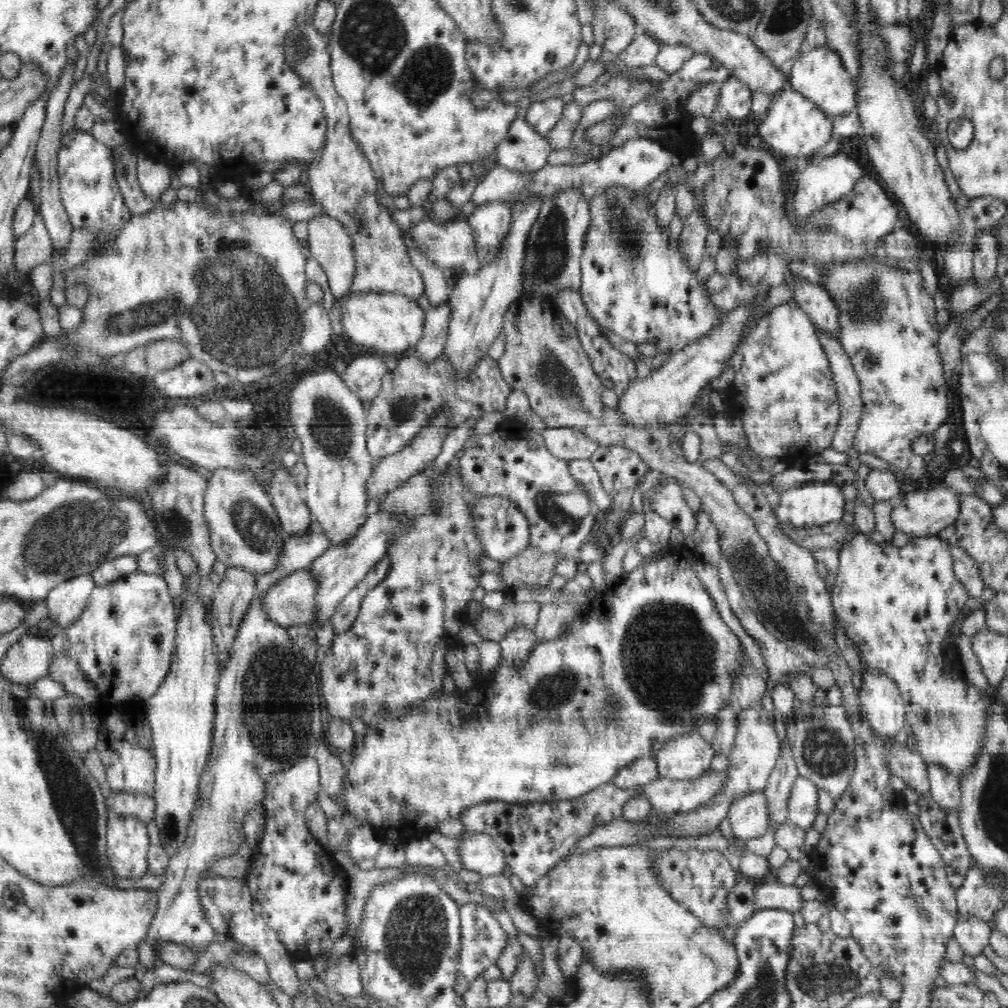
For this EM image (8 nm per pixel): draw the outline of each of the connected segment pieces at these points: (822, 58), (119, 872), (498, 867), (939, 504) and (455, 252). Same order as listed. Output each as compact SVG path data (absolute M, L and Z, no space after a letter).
M826 45L812 47L803 52L794 63L788 78L792 89L814 102L819 110L833 120L837 116L856 113L857 88L842 63L842 57Z
M107 812L106 857L118 878L142 878L148 873L150 829L133 816L116 816Z
M470 832L461 842L459 852L463 868L479 872L483 877L500 874L507 865L496 840L484 833Z
M940 483L935 488L924 491L908 491L890 512L895 531L908 534L909 538L929 537L938 534L949 524L956 522L960 515L960 497L954 488Z
M453 218L445 222L436 220L418 222L412 228L406 229L406 234L410 234L423 254L430 257L430 261L436 267L446 271L448 275L454 267L464 266L468 258L475 258L477 254L477 243L475 242L472 225L466 220Z

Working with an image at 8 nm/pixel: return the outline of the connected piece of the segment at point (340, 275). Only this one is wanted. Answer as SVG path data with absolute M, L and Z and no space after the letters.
M326 213L313 216L308 222L309 240L305 243L310 249L312 256L328 277L329 288L336 298L341 298L348 293L354 274L356 274L356 261L350 232L338 219L330 217Z

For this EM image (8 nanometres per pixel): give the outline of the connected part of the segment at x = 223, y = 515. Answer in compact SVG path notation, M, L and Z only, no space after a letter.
M215 469L208 478L203 509L217 560L227 567L240 566L249 570L256 578L276 570L288 534L282 528L270 494L261 487L251 470Z

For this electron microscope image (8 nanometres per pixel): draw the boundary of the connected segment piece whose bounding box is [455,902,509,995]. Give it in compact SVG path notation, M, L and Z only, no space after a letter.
M467 902L459 906L461 924L461 943L458 951L458 974L455 982L455 991L463 995L471 981L481 976L481 973L492 964L497 964L498 957L504 950L508 937L500 927L498 920L484 906L474 902Z

